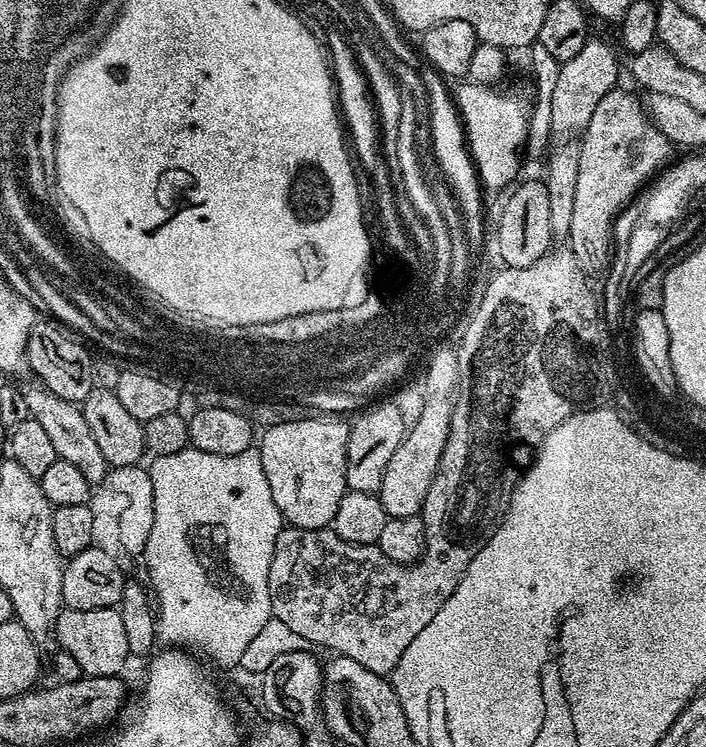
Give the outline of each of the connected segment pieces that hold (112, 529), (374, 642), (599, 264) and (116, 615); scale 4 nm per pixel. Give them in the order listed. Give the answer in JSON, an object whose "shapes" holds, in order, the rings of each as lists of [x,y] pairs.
{"shapes":[[[[140,464],[111,467],[102,483],[93,489],[92,498],[88,505],[93,515],[93,533],[91,536],[95,547],[115,557],[119,555],[119,551],[136,555],[143,551],[146,539],[150,536],[151,527],[154,524],[153,482],[147,467]]],[[[285,526],[280,529],[274,546],[274,558],[270,562],[272,614],[277,621],[280,619],[294,635],[301,636],[302,639],[309,640],[310,643],[317,644],[320,648],[329,648],[329,653],[339,654],[346,658],[354,658],[354,662],[360,663],[361,666],[366,666],[366,670],[388,678],[391,677],[392,671],[398,666],[402,654],[406,654],[410,642],[414,642],[414,638],[418,638],[418,634],[422,630],[426,630],[426,625],[430,623],[430,618],[434,618],[434,614],[438,614],[438,610],[442,610],[446,598],[450,598],[450,594],[454,594],[454,590],[458,590],[458,582],[462,582],[462,574],[467,569],[468,567],[462,566],[462,564],[448,564],[446,560],[440,558],[440,554],[434,554],[432,548],[422,548],[420,558],[415,564],[399,564],[390,558],[386,558],[382,554],[382,550],[375,544],[351,544],[342,538],[338,538],[338,534],[333,532],[331,527],[294,528]]],[[[613,88],[598,103],[584,127],[584,141],[578,144],[578,182],[574,186],[574,214],[567,243],[588,274],[608,272],[614,253],[613,221],[670,160],[666,134],[649,119],[645,105],[622,88]]],[[[119,607],[102,610],[64,608],[56,622],[55,640],[63,651],[78,658],[78,666],[82,666],[85,676],[120,676],[124,663],[130,660]]]]}

